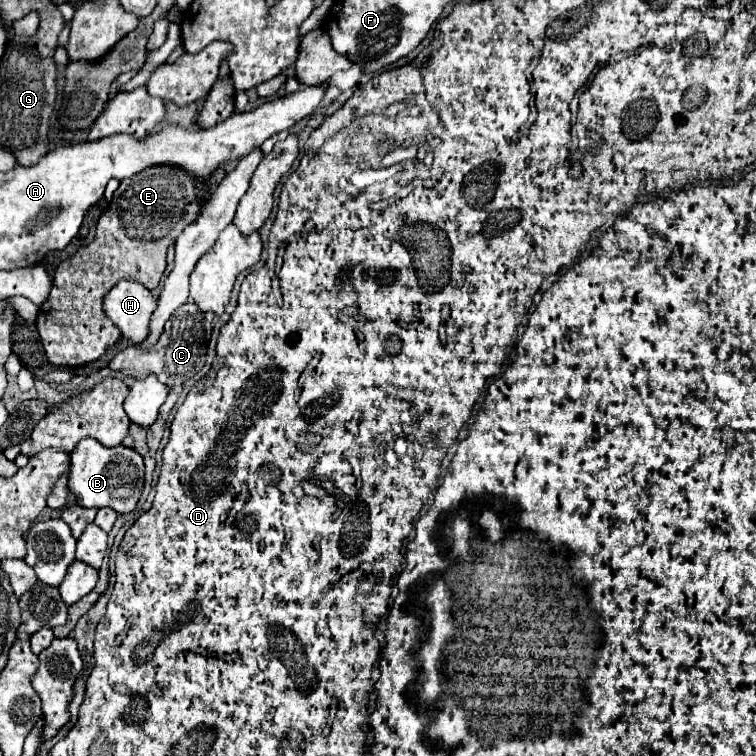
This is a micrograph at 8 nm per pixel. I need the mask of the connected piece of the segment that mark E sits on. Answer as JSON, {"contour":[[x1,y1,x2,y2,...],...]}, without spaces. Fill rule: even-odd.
{"contour":[[146,168,136,176,124,178,108,206,108,210,100,216,96,224,96,238,92,244,80,248,72,258,60,262,54,274,54,286,48,300,40,306,38,312,38,334,46,356,56,366,84,366,88,362,96,362,112,344,120,340,118,326,106,316,102,300,104,296,118,284,120,280,134,280,144,284,148,290,154,290,166,270,166,252,168,246,176,242,176,238,184,232,192,220,200,214,198,196,204,186,196,180,188,180,184,172,176,172,176,168]]}

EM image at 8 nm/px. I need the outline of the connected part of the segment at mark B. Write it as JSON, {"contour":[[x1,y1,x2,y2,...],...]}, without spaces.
{"contour":[[82,440,70,454,70,492,84,508,112,508,118,514,132,512,144,488,144,460,126,446,106,448,98,440]]}

